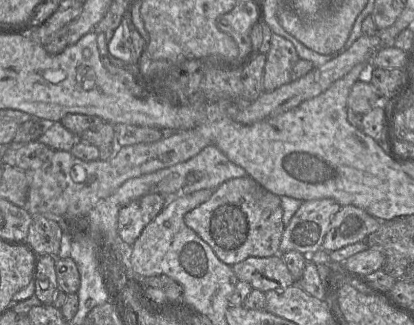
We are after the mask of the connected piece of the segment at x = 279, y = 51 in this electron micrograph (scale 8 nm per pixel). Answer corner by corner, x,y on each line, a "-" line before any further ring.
273,33
263,74
264,91
273,91
291,82
290,73
299,60
294,45
284,37

